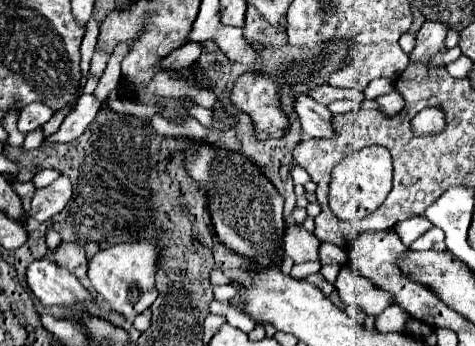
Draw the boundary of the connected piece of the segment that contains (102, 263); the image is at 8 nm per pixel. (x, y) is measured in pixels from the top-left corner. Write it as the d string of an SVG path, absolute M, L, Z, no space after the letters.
M135 242L135 244L117 244L97 252L89 262L87 276L95 292L109 304L109 308L119 306L117 312L123 314L127 320L133 320L137 314L145 312L157 298L155 270L157 270L157 246L151 242Z

